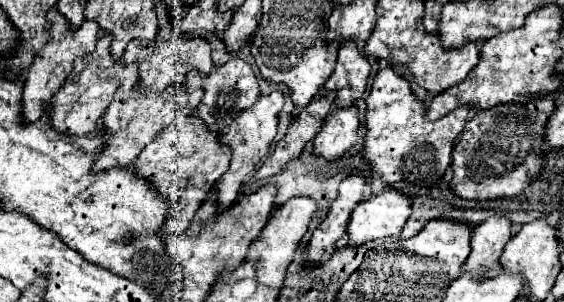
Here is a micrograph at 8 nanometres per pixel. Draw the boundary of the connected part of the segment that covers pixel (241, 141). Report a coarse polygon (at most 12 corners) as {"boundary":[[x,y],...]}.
{"boundary":[[282,92],[234,116],[222,142],[232,160],[216,184],[232,204],[276,136]]}

